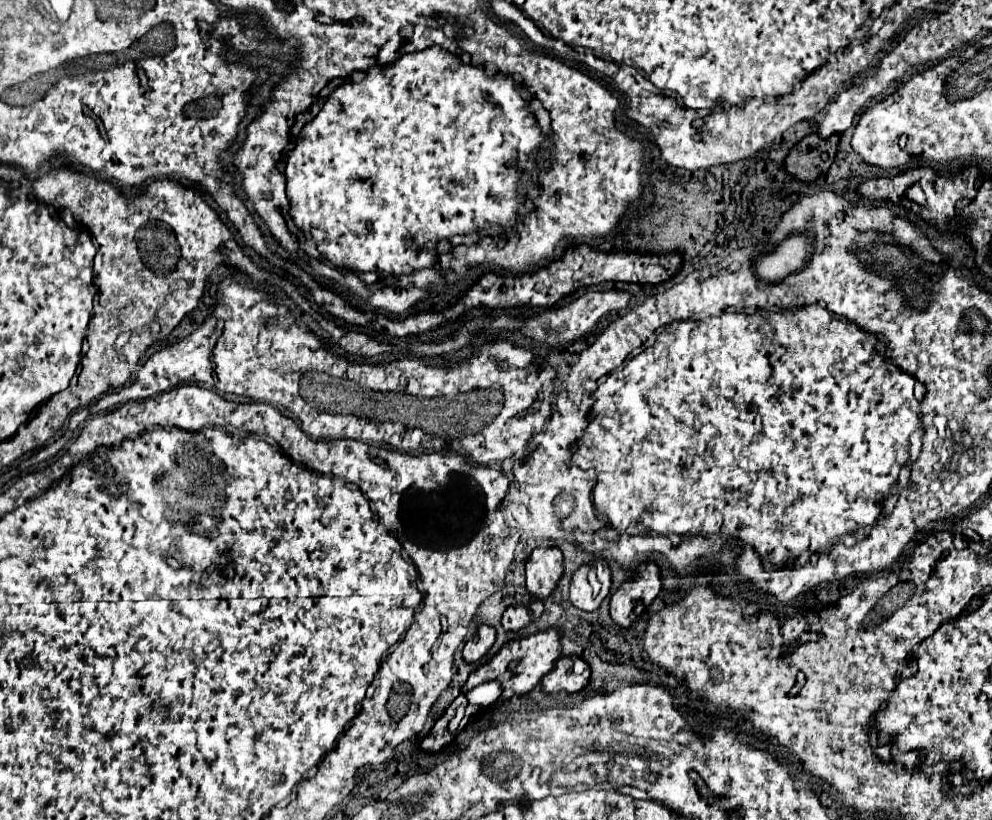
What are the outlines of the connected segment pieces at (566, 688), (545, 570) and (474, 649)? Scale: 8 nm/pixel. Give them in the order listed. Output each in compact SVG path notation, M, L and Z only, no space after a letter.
M567 656L559 658L553 666L553 670L541 680L541 690L545 694L555 694L555 692L565 692L573 694L579 692L587 686L589 682L589 666L585 660L579 656Z
M537 548L525 568L531 596L535 600L547 600L563 576L563 554L557 548Z
M479 626L477 630L477 636L473 640L469 640L463 648L463 660L467 664L473 664L477 660L481 660L493 646L495 642L495 630L491 626Z

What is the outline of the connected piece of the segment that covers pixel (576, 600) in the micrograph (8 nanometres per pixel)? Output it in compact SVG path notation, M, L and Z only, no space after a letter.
M581 566L571 580L571 604L583 612L595 612L605 596L595 596L587 580L591 566Z

